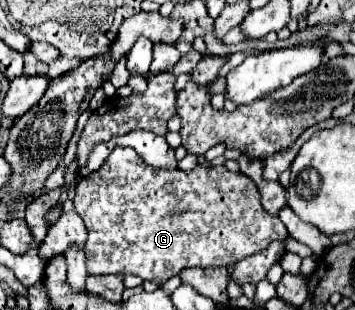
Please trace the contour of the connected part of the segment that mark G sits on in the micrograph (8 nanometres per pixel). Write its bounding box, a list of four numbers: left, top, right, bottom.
[74,148,288,286]

